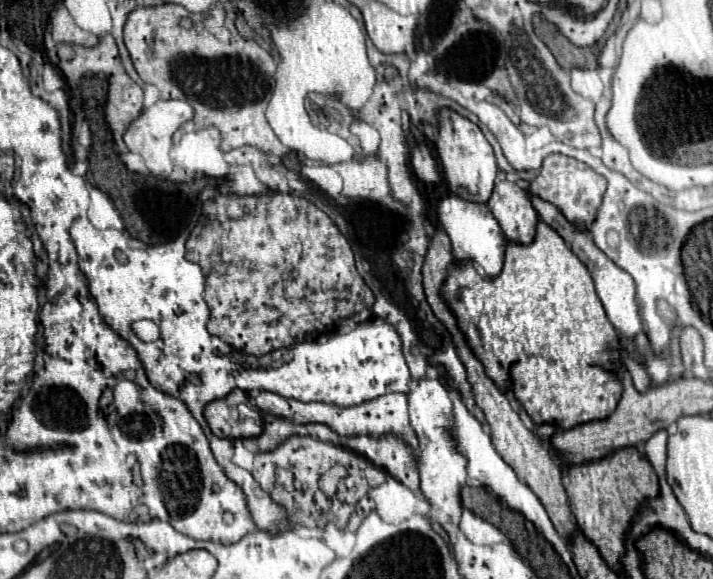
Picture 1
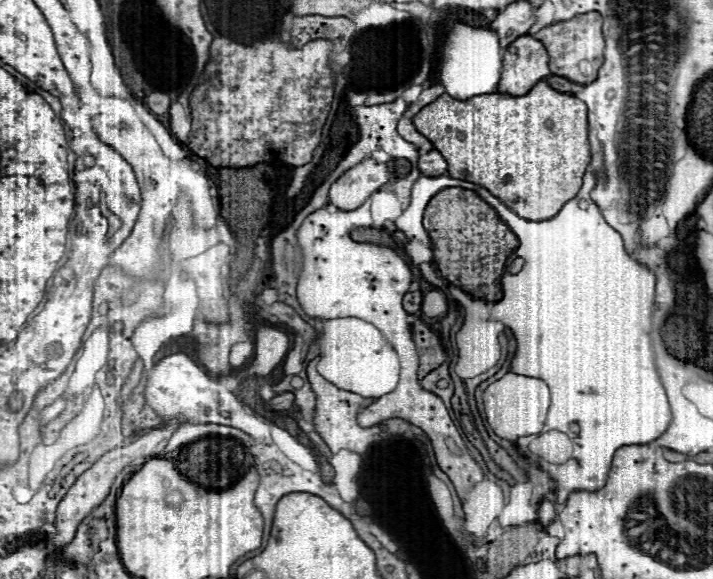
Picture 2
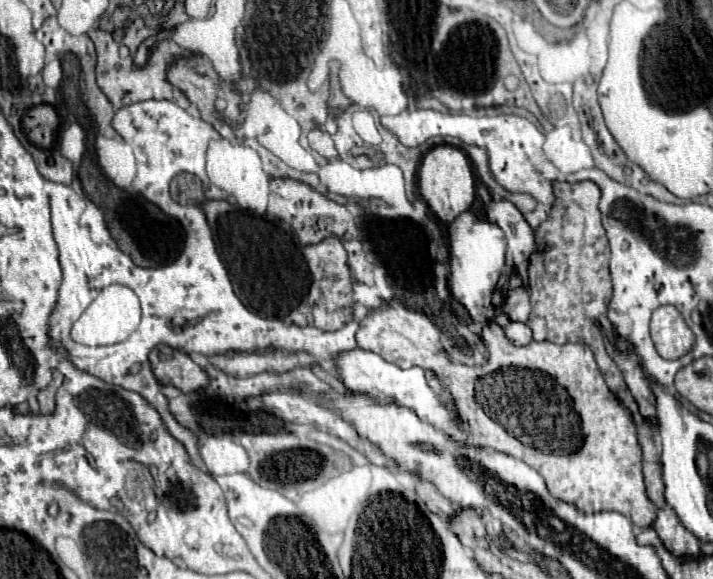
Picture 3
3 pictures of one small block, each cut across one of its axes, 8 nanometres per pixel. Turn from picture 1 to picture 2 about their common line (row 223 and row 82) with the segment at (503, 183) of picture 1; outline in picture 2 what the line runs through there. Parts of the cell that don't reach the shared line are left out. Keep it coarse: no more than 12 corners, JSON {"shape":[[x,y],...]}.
{"shape":[[532,36],[504,52],[496,92],[522,96],[548,74],[548,54]]}

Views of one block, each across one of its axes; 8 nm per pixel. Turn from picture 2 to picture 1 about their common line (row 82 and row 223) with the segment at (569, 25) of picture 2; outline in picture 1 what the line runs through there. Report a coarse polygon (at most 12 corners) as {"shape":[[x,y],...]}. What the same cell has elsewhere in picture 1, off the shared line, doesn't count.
{"shape":[[550,154],[528,192],[588,226],[606,178],[584,162]]}

